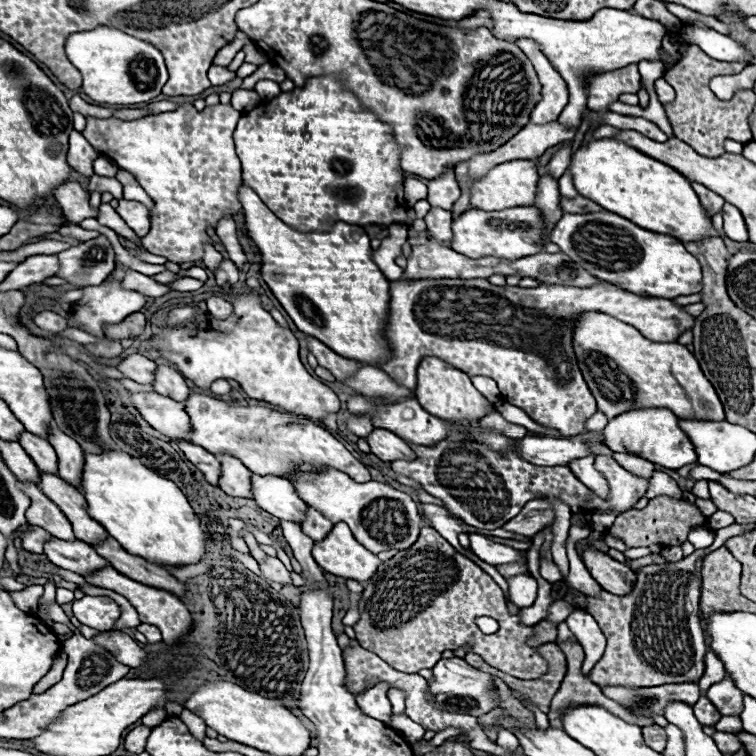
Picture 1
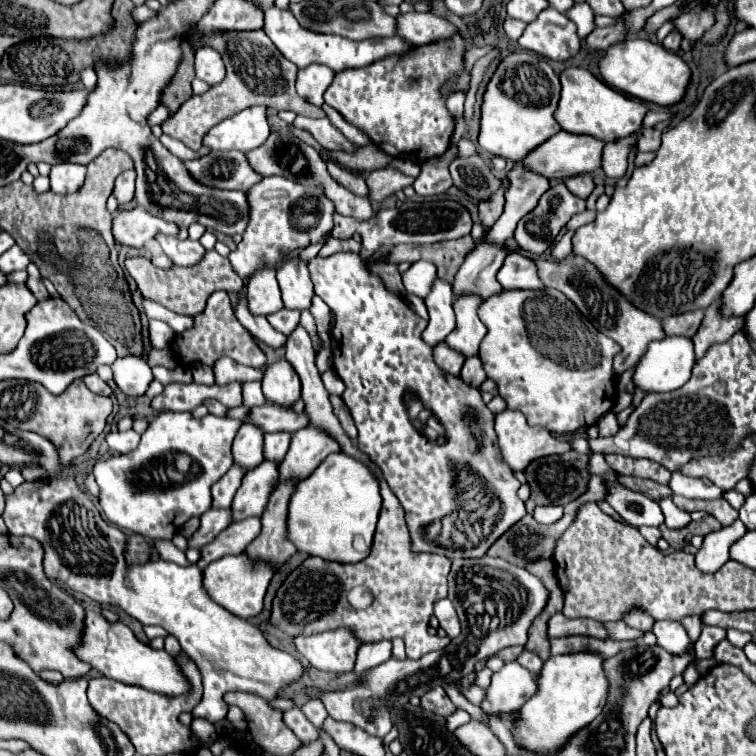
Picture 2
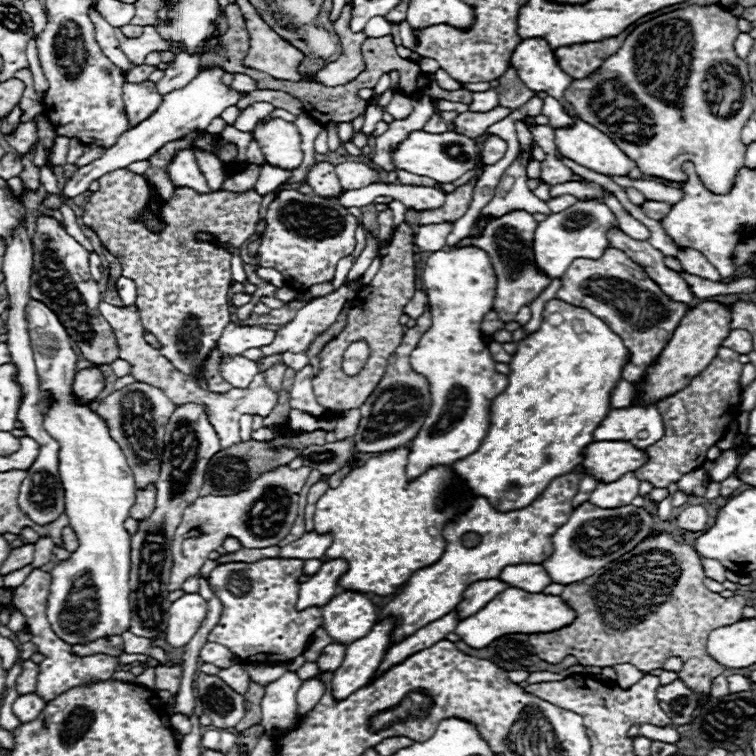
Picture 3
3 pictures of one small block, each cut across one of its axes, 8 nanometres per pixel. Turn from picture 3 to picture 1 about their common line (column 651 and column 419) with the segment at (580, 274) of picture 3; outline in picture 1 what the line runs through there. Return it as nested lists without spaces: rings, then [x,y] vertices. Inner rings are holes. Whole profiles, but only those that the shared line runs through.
[[[436,278],[436,280],[392,280],[390,282],[390,320],[386,328],[386,338],[392,348],[392,360],[382,364],[380,370],[400,382],[406,388],[416,386],[416,368],[428,356],[440,356],[440,360],[452,364],[454,368],[462,370],[468,376],[488,376],[496,380],[500,394],[506,402],[522,408],[532,420],[542,426],[556,428],[562,434],[580,434],[584,432],[584,422],[596,412],[596,400],[590,394],[572,346],[572,334],[576,316],[584,312],[602,312],[610,314],[636,330],[642,336],[654,342],[674,342],[678,336],[692,328],[694,316],[686,314],[682,306],[672,304],[672,300],[664,298],[646,298],[622,290],[614,284],[592,284],[588,288],[578,286],[558,286],[558,284],[540,284],[536,288],[522,288],[522,286],[494,286],[486,278]],[[426,328],[456,328],[456,332],[436,332]]]

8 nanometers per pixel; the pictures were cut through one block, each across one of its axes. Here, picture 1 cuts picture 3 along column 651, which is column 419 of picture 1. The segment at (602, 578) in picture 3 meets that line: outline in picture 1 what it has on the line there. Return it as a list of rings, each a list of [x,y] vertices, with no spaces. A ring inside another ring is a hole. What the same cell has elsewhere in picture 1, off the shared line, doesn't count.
[[[428,526],[422,528],[420,538],[412,548],[400,550],[394,558],[378,566],[376,574],[364,586],[358,612],[360,620],[354,624],[354,630],[360,646],[376,652],[392,668],[406,674],[434,668],[444,650],[456,650],[466,642],[472,644],[470,652],[480,654],[498,670],[524,670],[514,672],[518,678],[536,678],[546,672],[546,664],[538,652],[526,646],[526,638],[532,636],[532,630],[522,626],[518,616],[508,612],[504,590],[492,580],[492,576],[456,552],[434,528]],[[478,616],[496,618],[500,630],[488,636],[482,634],[476,626]]]

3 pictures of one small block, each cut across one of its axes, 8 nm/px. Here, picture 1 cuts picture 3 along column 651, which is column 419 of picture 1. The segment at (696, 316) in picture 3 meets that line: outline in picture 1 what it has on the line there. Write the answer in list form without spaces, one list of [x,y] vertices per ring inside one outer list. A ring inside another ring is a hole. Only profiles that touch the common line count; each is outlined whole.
[[[438,358],[422,360],[422,364],[418,368],[418,386],[414,390],[414,396],[426,412],[430,412],[442,420],[478,422],[482,416],[490,414],[490,408],[492,408],[492,404],[472,386],[468,374],[452,368],[450,364],[440,362]]]

